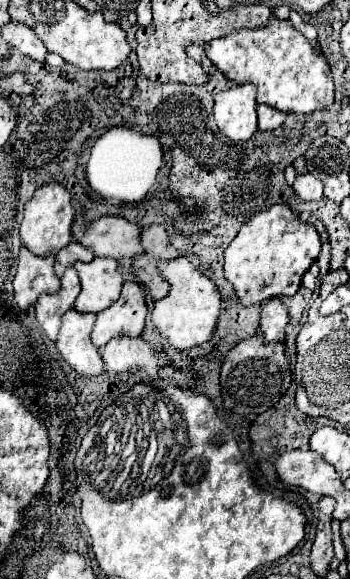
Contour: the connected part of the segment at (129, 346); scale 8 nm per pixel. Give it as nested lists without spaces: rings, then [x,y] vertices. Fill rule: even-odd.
[[[117,336],[101,350],[101,356],[107,374],[143,372],[149,380],[157,380],[157,358],[153,348],[141,338]]]

